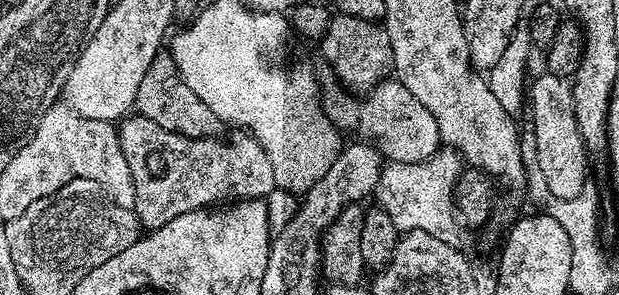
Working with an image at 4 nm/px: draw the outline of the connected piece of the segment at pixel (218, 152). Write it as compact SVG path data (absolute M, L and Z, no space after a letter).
M127 116L121 119L117 131L124 160L128 160L128 172L132 172L132 209L138 217L139 227L147 231L168 224L168 220L176 220L176 216L184 216L184 212L210 208L215 204L226 204L231 200L262 200L267 197L265 194L275 193L272 160L268 160L260 143L249 132L234 132L236 134L227 142L221 142L221 137L218 136L189 138L176 132L168 132L160 128L160 124L152 124L152 120L141 116Z

